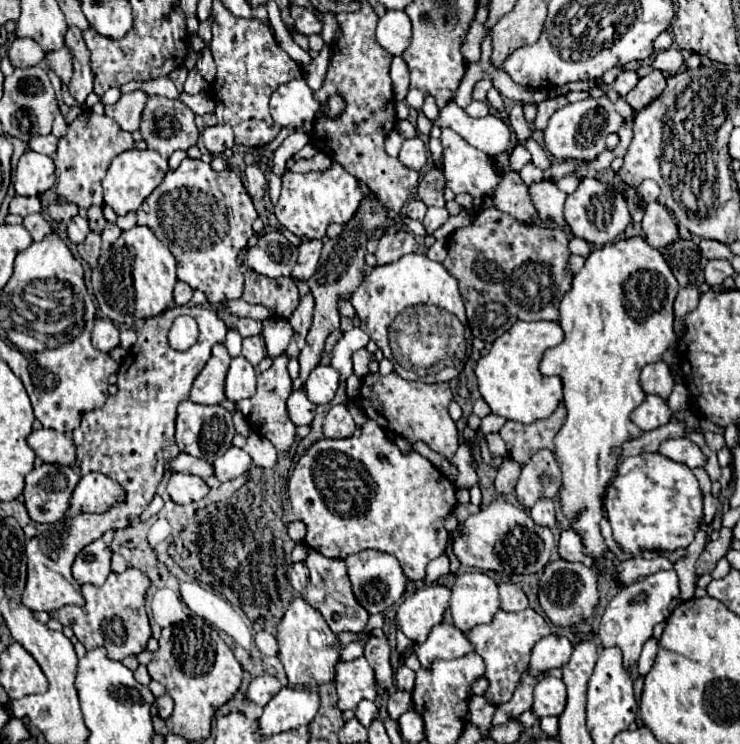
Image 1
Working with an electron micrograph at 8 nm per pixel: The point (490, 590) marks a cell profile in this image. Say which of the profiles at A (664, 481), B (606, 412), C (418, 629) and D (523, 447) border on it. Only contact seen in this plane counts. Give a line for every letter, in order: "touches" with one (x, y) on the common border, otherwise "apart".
A: apart
B: apart
C: touches (450, 596)
D: apart

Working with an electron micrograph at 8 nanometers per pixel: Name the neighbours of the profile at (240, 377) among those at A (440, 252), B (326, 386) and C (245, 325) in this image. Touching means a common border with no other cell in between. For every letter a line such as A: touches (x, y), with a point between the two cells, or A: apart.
A: apart
B: apart
C: apart

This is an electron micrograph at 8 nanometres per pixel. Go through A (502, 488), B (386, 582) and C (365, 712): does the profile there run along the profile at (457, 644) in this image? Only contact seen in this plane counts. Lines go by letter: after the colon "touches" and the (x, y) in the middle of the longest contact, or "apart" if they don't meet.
A: apart
B: apart
C: apart

